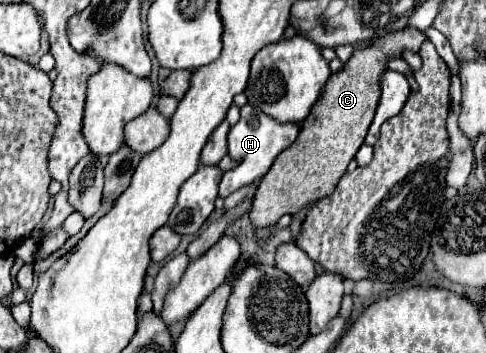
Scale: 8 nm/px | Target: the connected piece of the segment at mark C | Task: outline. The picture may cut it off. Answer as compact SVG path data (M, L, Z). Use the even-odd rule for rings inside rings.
M407 27L403 31L377 39L373 47L367 47L363 51L357 47L345 69L331 75L325 85L323 97L313 105L309 117L303 121L297 141L275 159L273 167L259 183L253 207L249 211L249 219L255 227L275 225L281 215L293 215L303 207L313 205L315 201L333 193L341 175L347 171L349 161L363 145L367 129L373 121L381 93L379 77L387 69L385 59L401 57L405 49L419 51L423 41L423 31Z

